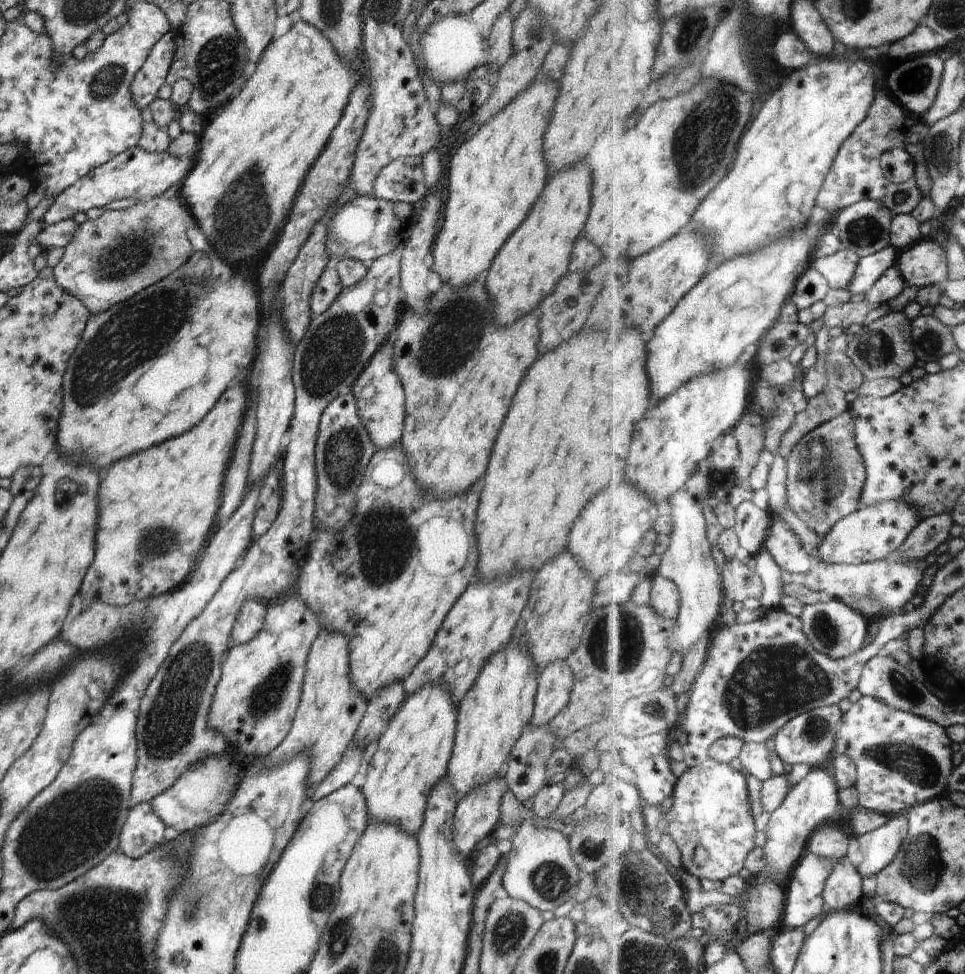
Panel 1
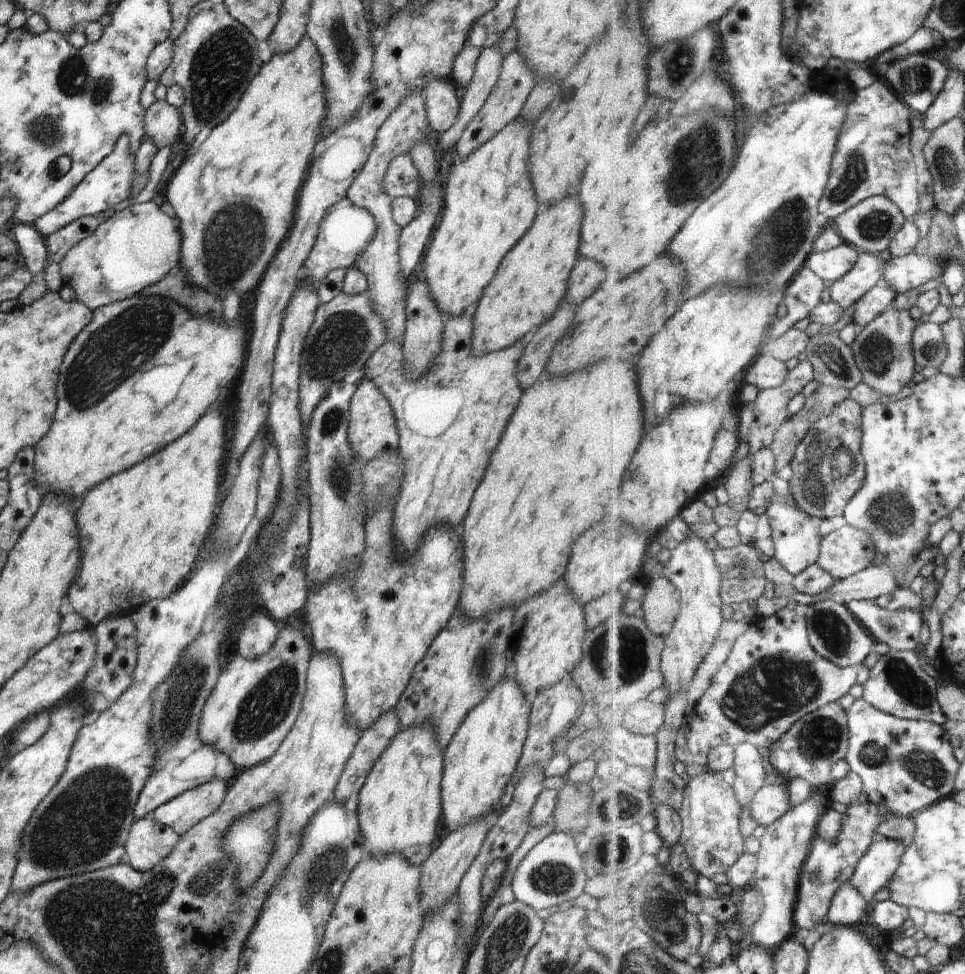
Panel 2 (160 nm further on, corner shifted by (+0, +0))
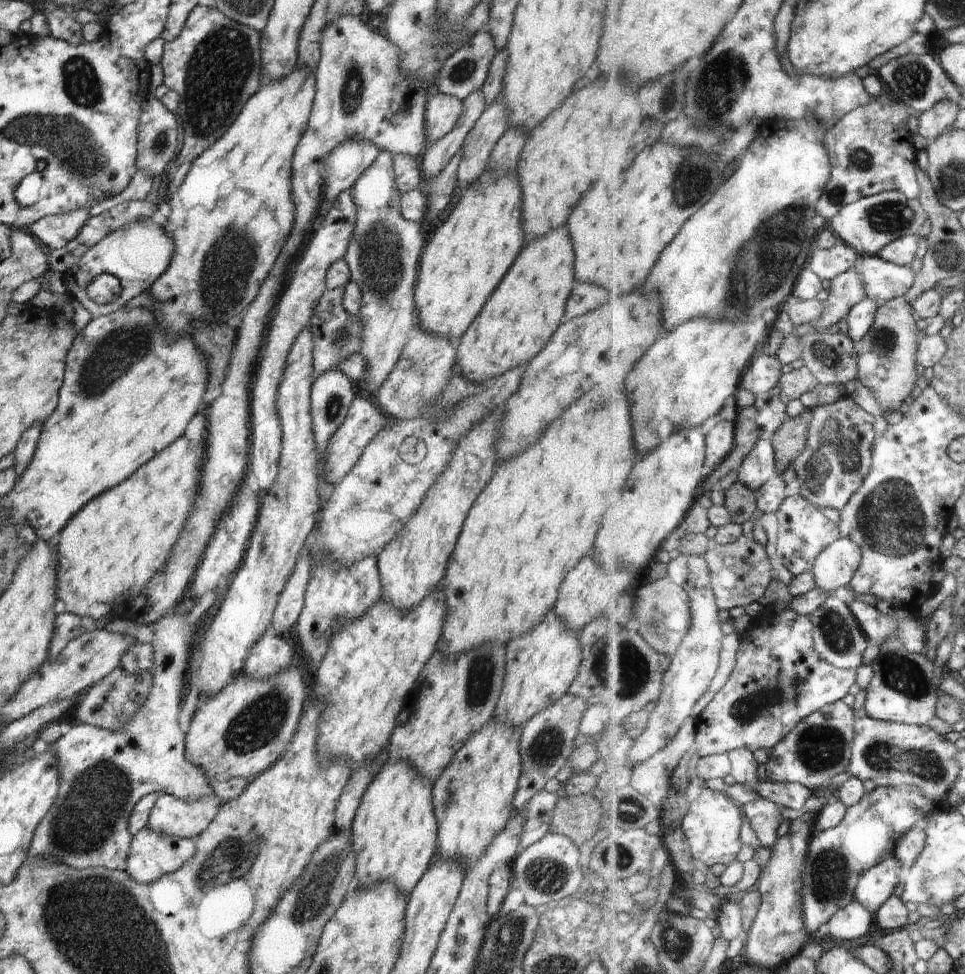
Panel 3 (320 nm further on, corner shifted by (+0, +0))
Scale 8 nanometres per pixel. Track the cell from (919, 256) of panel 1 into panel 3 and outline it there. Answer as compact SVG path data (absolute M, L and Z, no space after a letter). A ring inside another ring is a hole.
M880 255L863 256L858 263L869 291L879 304L905 297L916 284L918 273L911 266L886 261Z

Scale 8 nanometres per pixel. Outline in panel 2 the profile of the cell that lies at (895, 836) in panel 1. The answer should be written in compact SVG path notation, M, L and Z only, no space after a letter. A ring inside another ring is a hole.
M878 834L877 841L862 857L857 873L851 880L867 900L874 900L876 894L893 884L906 854L908 842L889 839Z

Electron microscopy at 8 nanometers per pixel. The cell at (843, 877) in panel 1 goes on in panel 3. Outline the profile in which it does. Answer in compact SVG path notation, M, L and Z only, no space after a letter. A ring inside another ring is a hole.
M855 899L830 920L830 928L832 928L832 934L840 938L840 942L858 940L870 934L870 928L874 922L876 922L876 916Z

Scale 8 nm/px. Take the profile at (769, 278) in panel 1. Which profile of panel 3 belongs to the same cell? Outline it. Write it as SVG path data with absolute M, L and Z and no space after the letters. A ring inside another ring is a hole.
M694 318L694 322L682 324L670 336L660 338L654 348L636 366L636 372L628 378L630 402L634 402L634 430L638 430L638 450L640 454L650 454L666 438L674 436L680 428L696 428L708 422L712 416L720 414L730 396L735 397L743 385L746 370L761 353L762 346L771 329L763 318L748 318L748 322L710 322Z

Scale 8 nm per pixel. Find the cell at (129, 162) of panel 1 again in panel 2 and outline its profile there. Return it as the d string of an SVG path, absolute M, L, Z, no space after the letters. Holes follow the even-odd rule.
M122 135L116 141L112 154L102 159L102 162L93 171L90 171L84 180L71 192L71 195L63 200L56 208L53 208L49 213L43 214L33 222L34 228L45 237L50 236L53 232L60 230L63 226L70 224L73 220L82 218L86 215L98 215L106 212L109 208L124 202L131 196L131 182L135 175L135 156L129 151L129 139Z

